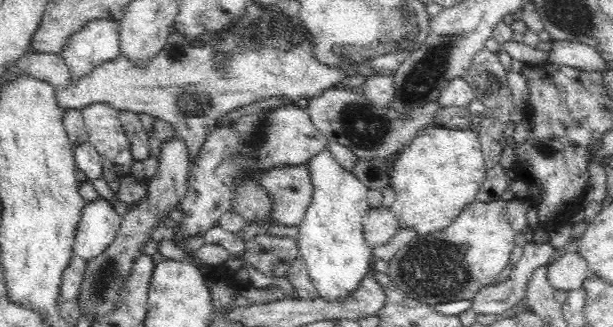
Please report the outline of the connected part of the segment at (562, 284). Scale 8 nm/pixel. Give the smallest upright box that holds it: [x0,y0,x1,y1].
[547,252,591,292]

